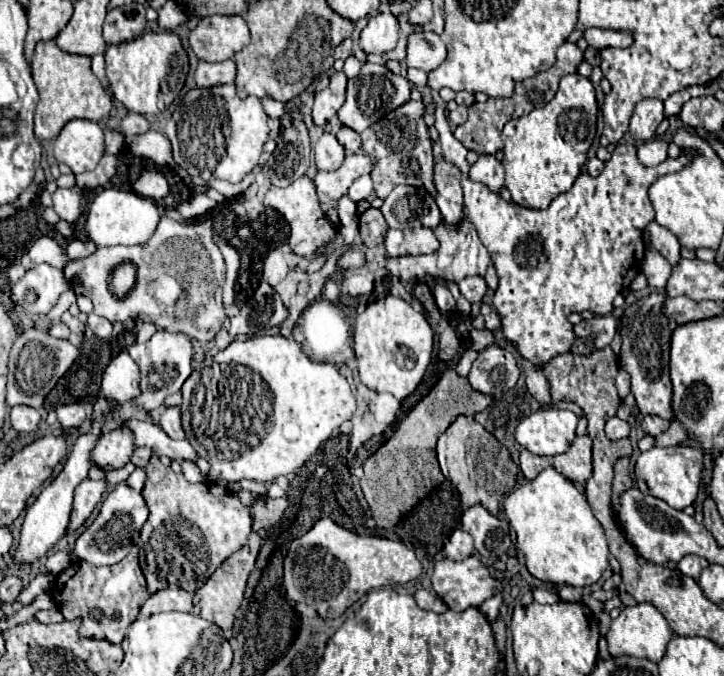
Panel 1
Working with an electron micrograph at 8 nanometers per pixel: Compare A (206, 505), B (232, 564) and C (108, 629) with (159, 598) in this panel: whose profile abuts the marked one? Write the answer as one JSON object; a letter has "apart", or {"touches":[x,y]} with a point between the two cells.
{"A":{"touches":[185,590]},"B":{"touches":[192,603]},"C":{"touches":[142,605]}}

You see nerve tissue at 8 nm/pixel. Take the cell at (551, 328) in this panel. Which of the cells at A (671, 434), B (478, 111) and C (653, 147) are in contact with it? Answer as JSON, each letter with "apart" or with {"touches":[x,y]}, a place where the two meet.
{"A":"apart","B":{"touches":[460,142]},"C":{"touches":[643,164]}}

